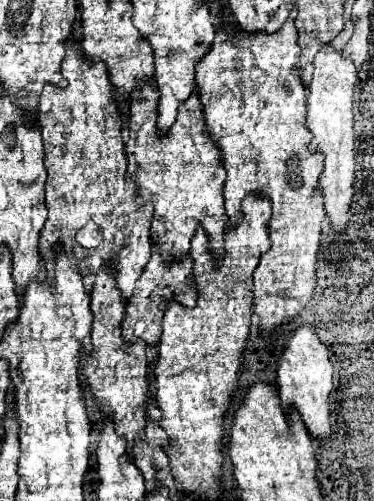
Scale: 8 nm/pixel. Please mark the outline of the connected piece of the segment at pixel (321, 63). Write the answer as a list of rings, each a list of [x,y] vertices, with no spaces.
[[[330,43],[322,45],[322,49],[318,51],[316,59],[314,59],[314,73],[312,73],[312,81],[306,87],[306,107],[308,107],[308,119],[306,125],[312,131],[314,139],[312,139],[312,151],[322,151],[324,153],[324,171],[320,175],[320,189],[326,191],[326,215],[330,219],[330,227],[336,229],[336,233],[340,229],[344,229],[350,221],[350,199],[352,199],[352,185],[354,185],[354,129],[352,129],[352,91],[354,91],[354,83],[356,83],[356,67],[352,63],[350,57],[344,57],[340,51],[336,51]]]

